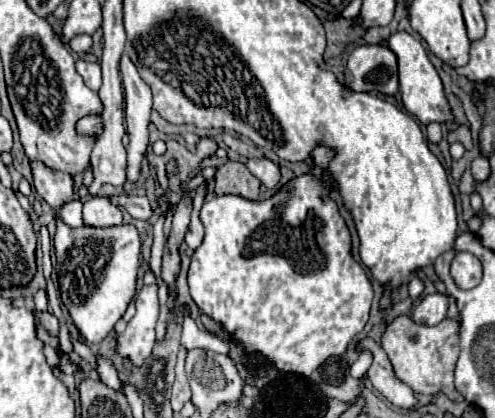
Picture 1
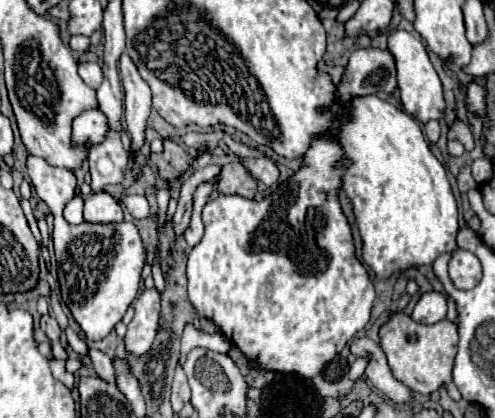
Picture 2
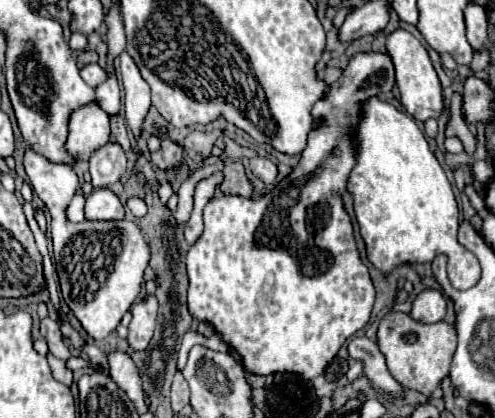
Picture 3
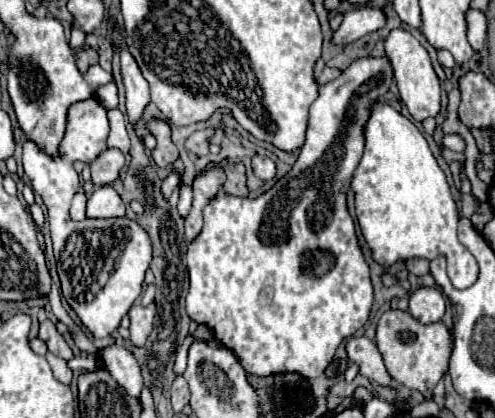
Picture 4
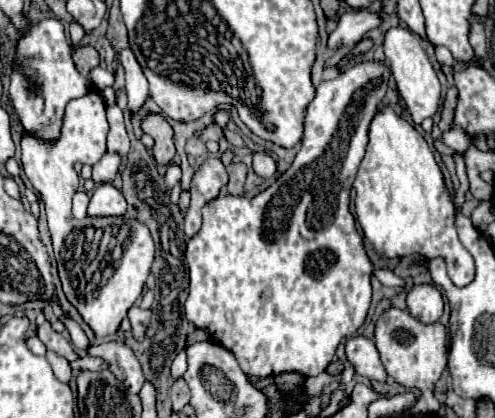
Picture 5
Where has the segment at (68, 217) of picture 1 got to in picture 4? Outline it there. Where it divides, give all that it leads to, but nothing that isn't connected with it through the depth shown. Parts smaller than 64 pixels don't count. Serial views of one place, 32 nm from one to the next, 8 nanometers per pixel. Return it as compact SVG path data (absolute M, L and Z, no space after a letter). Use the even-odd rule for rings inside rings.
M76 192L74 200L72 200L72 208L70 208L70 216L72 220L84 220L86 218L86 194L84 192Z

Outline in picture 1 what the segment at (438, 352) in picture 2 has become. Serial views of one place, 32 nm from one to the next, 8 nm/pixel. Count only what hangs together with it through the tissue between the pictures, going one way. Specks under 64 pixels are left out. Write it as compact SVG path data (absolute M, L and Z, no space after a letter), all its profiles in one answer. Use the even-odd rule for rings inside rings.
M398 316L384 328L382 348L390 358L396 378L408 384L414 392L418 394L446 392L450 400L454 402L462 400L462 396L454 388L454 364L460 352L456 320L446 318L436 326L424 326L424 324L416 324L410 316Z

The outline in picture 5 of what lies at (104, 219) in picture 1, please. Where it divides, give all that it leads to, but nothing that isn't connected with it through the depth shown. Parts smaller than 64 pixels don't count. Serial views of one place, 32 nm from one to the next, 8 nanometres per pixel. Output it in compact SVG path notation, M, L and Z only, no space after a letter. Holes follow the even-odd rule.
M110 182L98 184L88 204L88 216L122 216L128 204L118 188Z

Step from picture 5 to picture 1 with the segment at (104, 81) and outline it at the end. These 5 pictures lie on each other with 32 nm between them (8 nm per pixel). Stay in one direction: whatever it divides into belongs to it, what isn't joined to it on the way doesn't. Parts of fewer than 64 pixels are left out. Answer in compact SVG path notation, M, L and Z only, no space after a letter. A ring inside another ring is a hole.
M78 60L76 62L76 70L78 70L78 74L82 76L82 80L86 82L88 88L92 88L92 90L98 90L100 88L100 84L102 84L100 64L90 64L90 62Z

